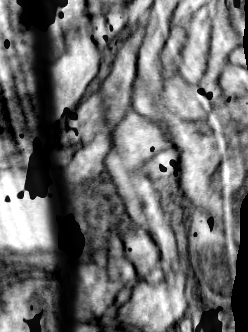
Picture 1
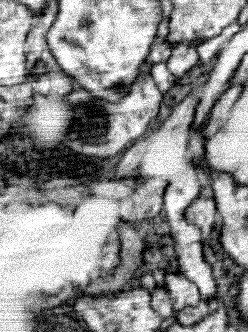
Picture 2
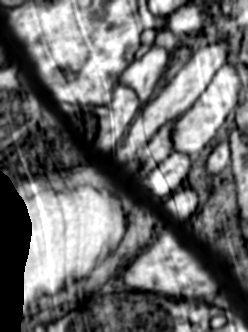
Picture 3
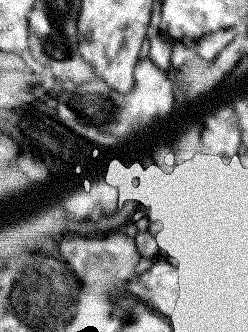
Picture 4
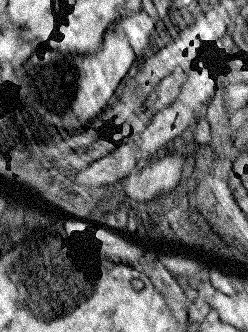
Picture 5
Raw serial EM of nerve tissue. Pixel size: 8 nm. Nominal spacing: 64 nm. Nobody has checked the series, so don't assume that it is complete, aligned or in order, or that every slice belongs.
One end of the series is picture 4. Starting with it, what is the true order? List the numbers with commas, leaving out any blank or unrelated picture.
4, 1, 2, 5, 3

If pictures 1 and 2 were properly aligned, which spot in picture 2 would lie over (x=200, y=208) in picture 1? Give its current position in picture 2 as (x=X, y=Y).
(x=242, y=263)

